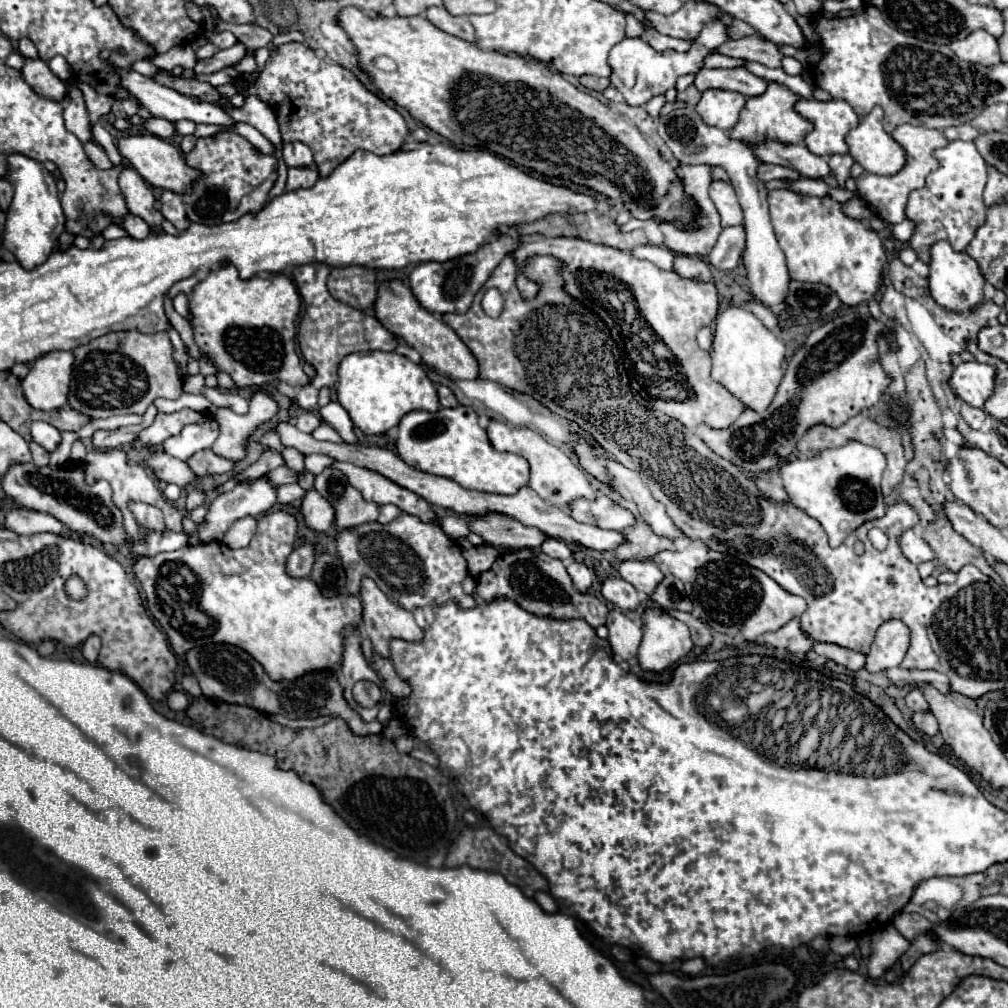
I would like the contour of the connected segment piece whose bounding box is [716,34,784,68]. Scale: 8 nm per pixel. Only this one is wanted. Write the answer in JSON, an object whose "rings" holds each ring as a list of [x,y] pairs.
{"rings":[[[760,34],[744,36],[740,40],[726,40],[726,44],[722,48],[718,48],[716,52],[732,56],[732,58],[754,60],[768,68],[780,68],[782,58],[784,58],[784,54],[778,50],[778,46],[774,42],[762,38]]]}

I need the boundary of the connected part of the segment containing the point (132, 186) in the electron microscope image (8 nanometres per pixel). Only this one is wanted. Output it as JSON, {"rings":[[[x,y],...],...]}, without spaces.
{"rings":[[[126,168],[120,174],[120,190],[126,198],[128,210],[134,216],[140,216],[152,232],[162,232],[162,222],[164,216],[154,208],[154,196],[150,186],[142,180],[142,176],[138,176],[136,170]]]}

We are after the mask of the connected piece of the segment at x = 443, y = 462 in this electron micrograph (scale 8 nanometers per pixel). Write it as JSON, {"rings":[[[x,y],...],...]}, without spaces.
{"rings":[[[456,406],[456,408],[440,408],[438,412],[408,412],[400,424],[398,424],[398,438],[396,438],[396,450],[398,456],[410,464],[412,468],[418,468],[422,472],[430,472],[436,476],[450,478],[458,482],[462,488],[470,490],[482,490],[482,492],[494,492],[494,494],[514,494],[518,488],[526,486],[528,480],[528,462],[510,452],[496,452],[492,444],[488,442],[486,432],[478,426],[476,412],[468,406]]]}

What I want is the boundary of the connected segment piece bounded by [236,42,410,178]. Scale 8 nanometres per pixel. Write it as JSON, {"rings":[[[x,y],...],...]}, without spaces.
{"rings":[[[300,42],[270,46],[270,58],[258,78],[248,82],[240,76],[236,88],[244,98],[252,94],[274,110],[282,144],[296,140],[306,144],[314,154],[314,164],[322,178],[330,176],[356,150],[362,148],[380,156],[392,154],[410,134],[406,120],[396,108],[366,90],[350,70],[320,60],[310,46]]]}

